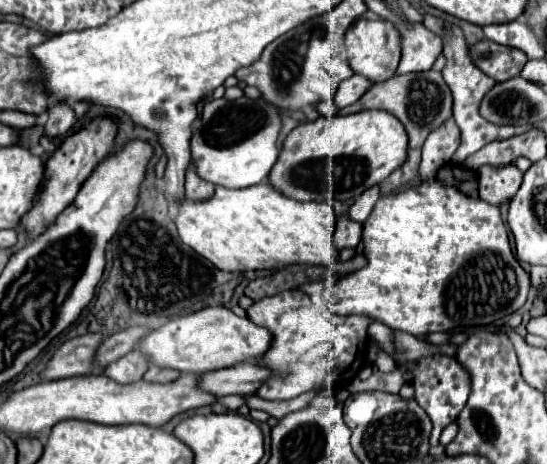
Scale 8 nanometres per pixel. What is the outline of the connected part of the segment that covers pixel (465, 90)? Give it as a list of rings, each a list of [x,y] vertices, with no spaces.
[[[446,23],[446,35],[444,35],[444,51],[442,55],[446,57],[446,67],[442,69],[442,77],[446,81],[446,85],[450,87],[452,91],[452,97],[454,97],[454,119],[462,131],[462,143],[458,147],[458,151],[454,153],[452,161],[454,163],[462,163],[468,155],[476,153],[478,149],[482,149],[484,145],[492,143],[492,141],[502,141],[502,139],[508,139],[508,137],[514,137],[530,127],[510,127],[510,125],[492,125],[488,123],[486,119],[480,117],[478,113],[478,105],[484,97],[484,93],[496,83],[494,79],[490,79],[488,75],[484,75],[474,63],[472,59],[468,59],[468,45],[466,45],[466,39],[464,39],[464,33],[458,25],[454,23]]]

